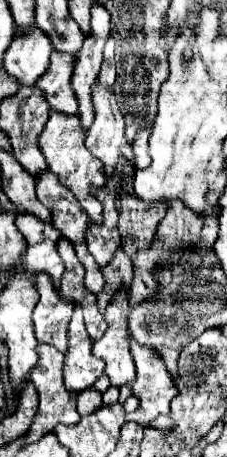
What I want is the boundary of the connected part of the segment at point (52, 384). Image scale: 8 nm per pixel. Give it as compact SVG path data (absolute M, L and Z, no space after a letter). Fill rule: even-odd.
M39 344L37 354L39 354L39 360L37 360L35 368L29 372L29 380L35 384L35 388L39 392L39 405L29 429L33 430L40 439L43 435L53 432L53 428L57 424L77 424L81 420L81 416L79 416L77 406L75 406L77 394L69 392L63 384L63 372L61 370L63 370L63 358L65 356L49 344Z

